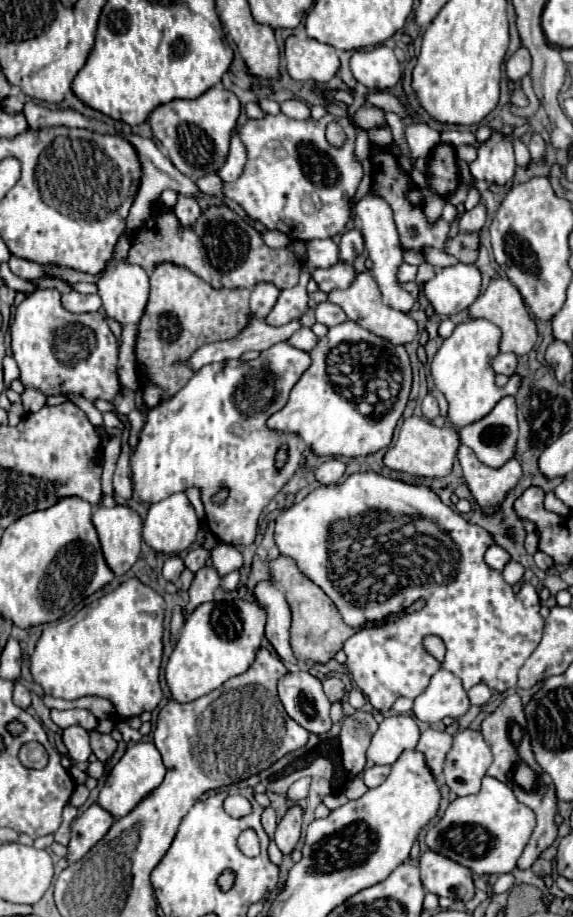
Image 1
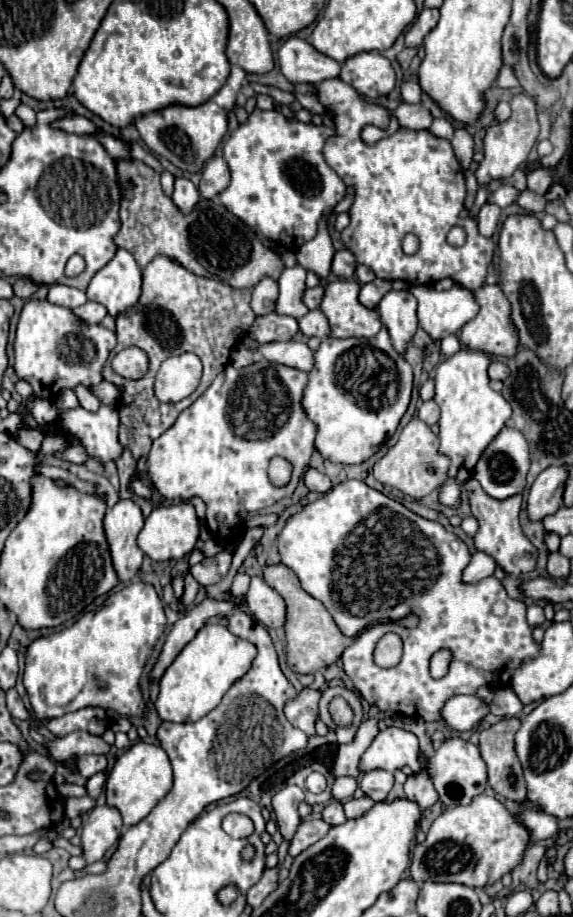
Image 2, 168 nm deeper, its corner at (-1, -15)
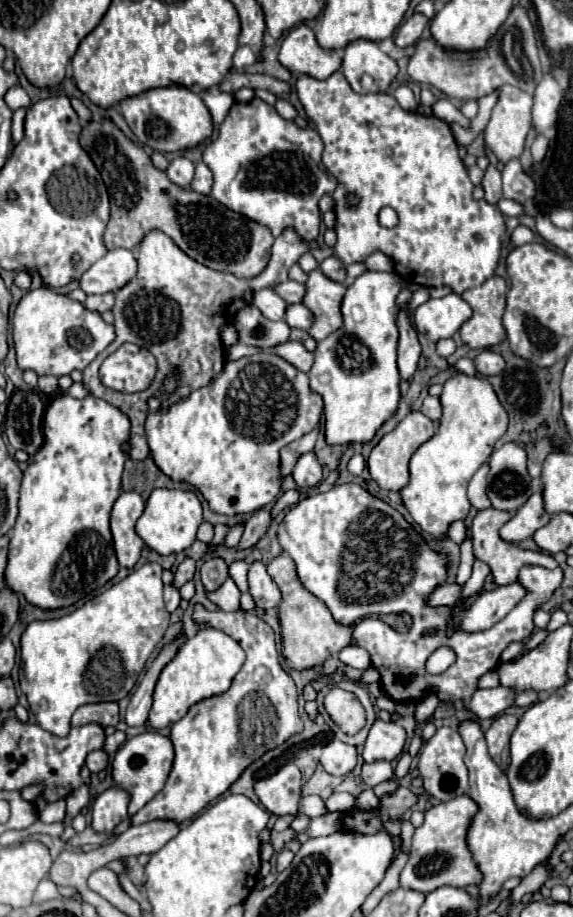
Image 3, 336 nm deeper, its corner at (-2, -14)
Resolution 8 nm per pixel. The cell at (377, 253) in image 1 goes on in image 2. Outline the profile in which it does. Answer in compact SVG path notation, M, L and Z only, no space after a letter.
M390 291L390 295L380 301L378 311L382 323L390 331L394 349L402 355L418 329L414 295L410 295L408 291Z

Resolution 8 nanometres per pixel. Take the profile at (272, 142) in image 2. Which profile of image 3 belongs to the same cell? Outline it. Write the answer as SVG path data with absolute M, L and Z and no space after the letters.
M253 98L247 104L233 104L225 122L219 128L217 140L213 140L205 148L203 162L213 172L215 184L211 196L217 202L227 206L229 210L235 210L237 214L243 214L267 226L273 236L279 236L283 230L293 228L303 240L311 242L319 236L319 200L323 194L337 188L337 180L321 166L321 154L323 140L319 138L315 128L299 128L293 120L281 118L277 110L267 102Z

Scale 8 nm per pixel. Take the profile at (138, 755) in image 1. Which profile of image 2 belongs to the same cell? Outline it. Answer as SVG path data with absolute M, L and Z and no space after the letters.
M136 741L132 747L124 751L124 755L118 757L114 769L108 775L106 803L122 813L124 825L134 825L152 811L154 803L164 799L170 787L172 787L172 767L166 751L160 745Z

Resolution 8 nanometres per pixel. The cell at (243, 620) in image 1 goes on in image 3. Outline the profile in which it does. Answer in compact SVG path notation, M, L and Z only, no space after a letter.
M203 626L193 638L183 642L183 646L177 650L177 656L163 668L155 686L149 724L153 728L171 726L179 722L187 714L187 710L197 702L225 694L235 674L241 670L243 662L245 662L245 652L231 636L211 626Z

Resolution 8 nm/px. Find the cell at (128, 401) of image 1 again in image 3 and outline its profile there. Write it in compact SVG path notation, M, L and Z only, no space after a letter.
M55 396L49 400L45 410L43 436L43 446L37 450L35 458L23 472L19 516L11 530L5 584L11 586L15 594L23 594L31 606L57 610L73 606L75 602L87 598L119 572L109 530L109 512L121 490L121 472L125 464L121 444L129 440L129 420L115 406L95 396L87 396L83 400L71 396Z

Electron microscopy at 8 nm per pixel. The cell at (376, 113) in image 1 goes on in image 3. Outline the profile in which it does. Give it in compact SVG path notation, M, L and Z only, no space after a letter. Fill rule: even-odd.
M341 70L327 80L301 76L295 88L307 116L315 122L315 128L325 144L323 164L339 182L333 192L337 214L335 254L343 260L343 264L363 262L371 254L383 252L391 258L395 272L405 282L425 288L449 286L455 294L481 286L493 276L501 256L501 240L505 236L503 214L485 200L473 200L473 184L457 154L457 144L447 122L439 120L437 116L405 112L397 100L385 92L357 94L351 90ZM349 194L359 198L357 206L349 206ZM385 206L391 206L397 212L397 228L383 228L379 224L377 216Z

